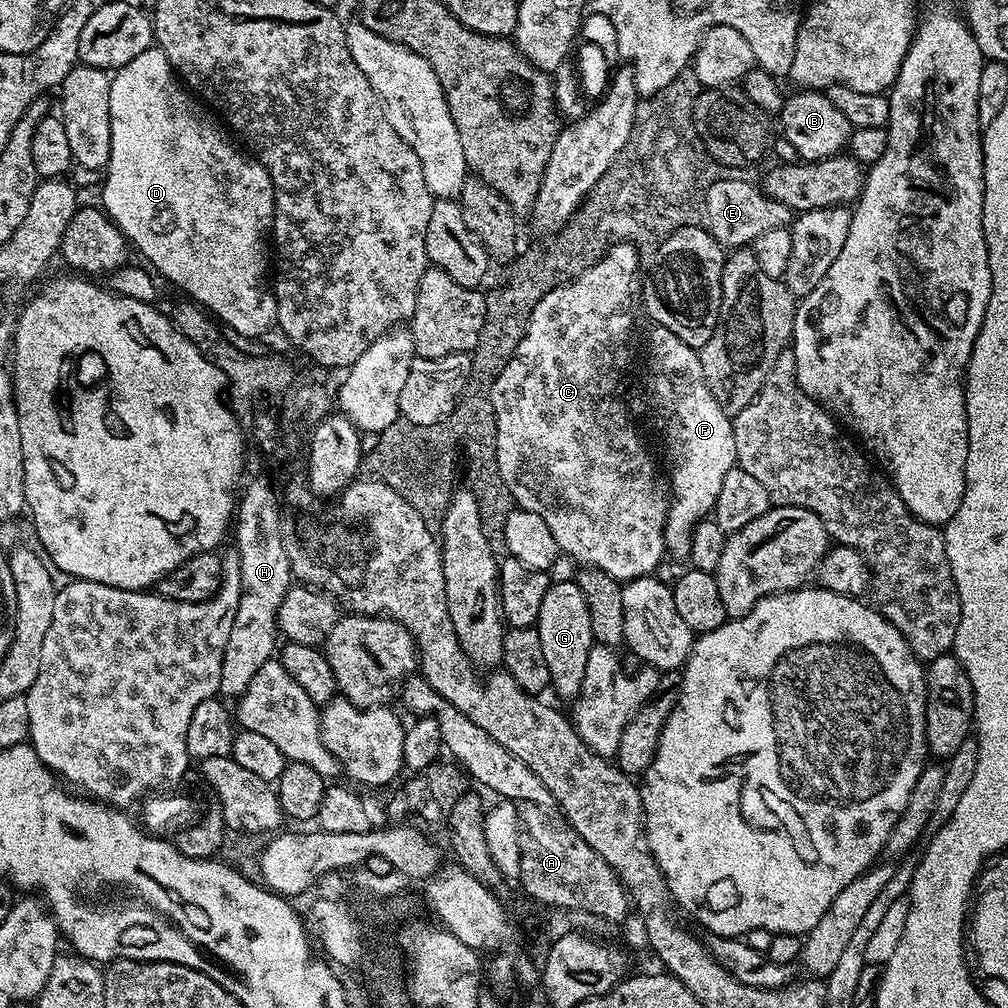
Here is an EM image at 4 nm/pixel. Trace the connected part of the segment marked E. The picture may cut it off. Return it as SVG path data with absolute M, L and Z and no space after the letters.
M716 180L707 185L703 200L702 220L708 232L718 243L728 250L751 245L766 230L789 227L794 213L782 202L774 202L764 193L763 187L751 184L748 180Z

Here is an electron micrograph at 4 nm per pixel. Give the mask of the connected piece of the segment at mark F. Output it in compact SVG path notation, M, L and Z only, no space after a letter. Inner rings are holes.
M659 326L648 332L648 396L660 415L668 456L672 459L668 527L664 533L664 551L673 561L689 559L692 529L716 507L722 478L737 467L732 417L714 402L697 349L686 346L682 338Z

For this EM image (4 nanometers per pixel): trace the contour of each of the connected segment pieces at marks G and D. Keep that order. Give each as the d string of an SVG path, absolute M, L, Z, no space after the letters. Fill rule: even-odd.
M575 579L549 583L534 626L538 630L538 638L542 638L542 655L546 657L546 667L552 679L551 691L556 691L567 702L575 701L582 690L582 678L586 678L586 662L594 643L590 610L586 610L586 598L582 598L582 590Z
M160 47L147 48L142 54L138 54L138 58L126 62L126 66L115 69L111 83L110 134L112 137L110 138L109 162L106 167L108 177L104 180L103 211L108 219L119 228L129 245L136 252L144 254L152 263L153 269L164 275L185 297L191 298L201 308L211 313L221 325L227 326L229 324L235 335L264 338L264 335L276 324L276 293L270 287L269 244L272 217L276 214L276 199L274 198L274 186L270 174L264 169L259 159L253 158L251 155L248 155L249 157L243 156L228 141L229 133L221 127L215 115L212 115L213 117L203 116L200 113L201 105L198 103L197 97L178 79L166 58L166 54Z

